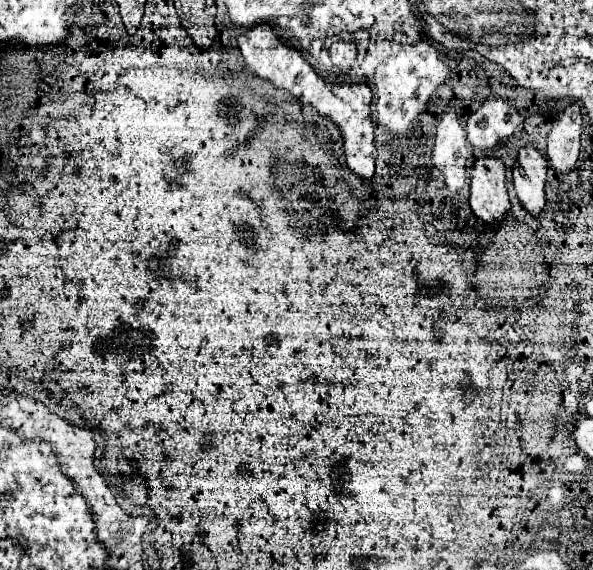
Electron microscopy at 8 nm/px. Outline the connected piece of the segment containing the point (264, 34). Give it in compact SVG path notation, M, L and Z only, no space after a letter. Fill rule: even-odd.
M261 23L237 37L237 45L247 61L247 67L263 79L269 79L275 87L283 87L293 93L303 105L313 105L321 115L327 115L337 123L343 133L347 165L359 177L371 179L375 173L375 143L373 143L373 122L371 118L372 92L367 83L329 83L321 79L315 69L301 57L297 49L285 43L271 25Z

